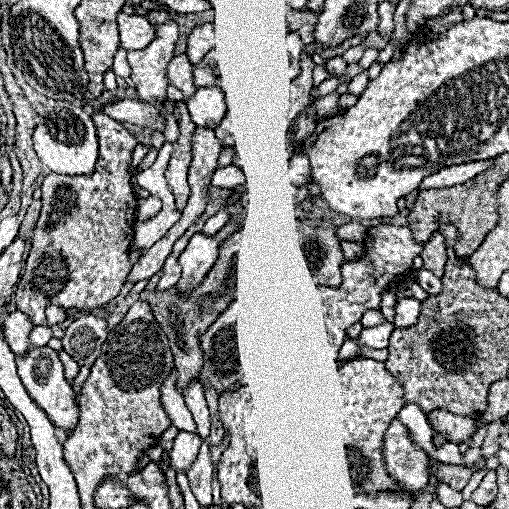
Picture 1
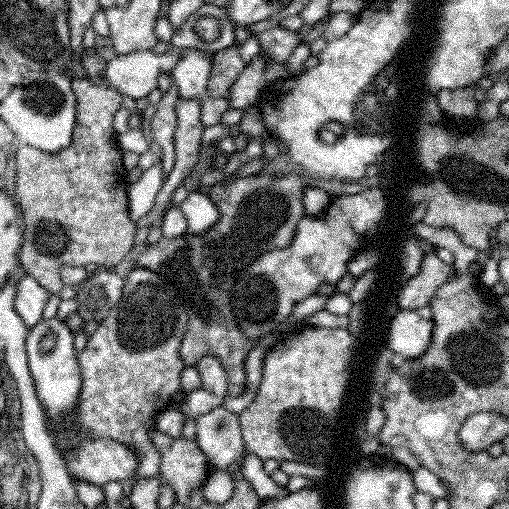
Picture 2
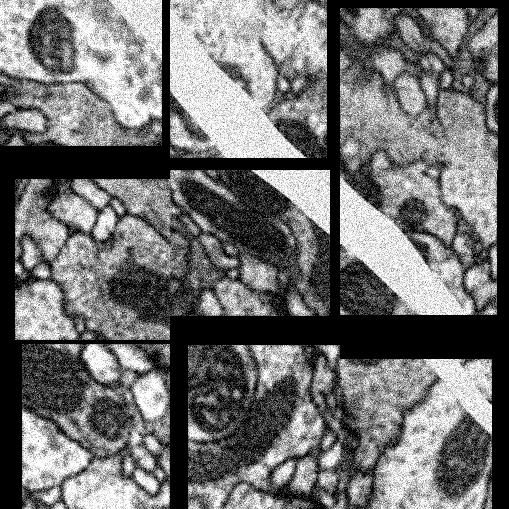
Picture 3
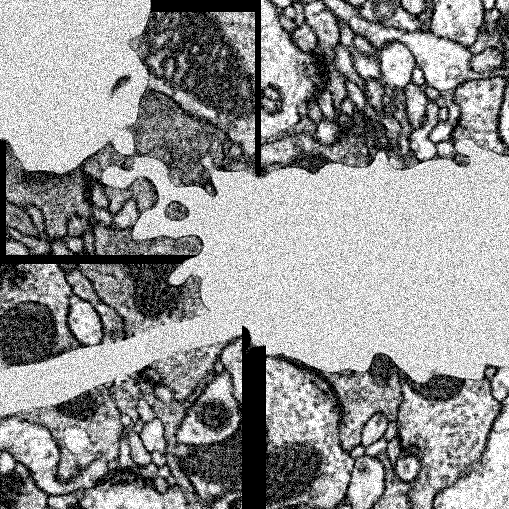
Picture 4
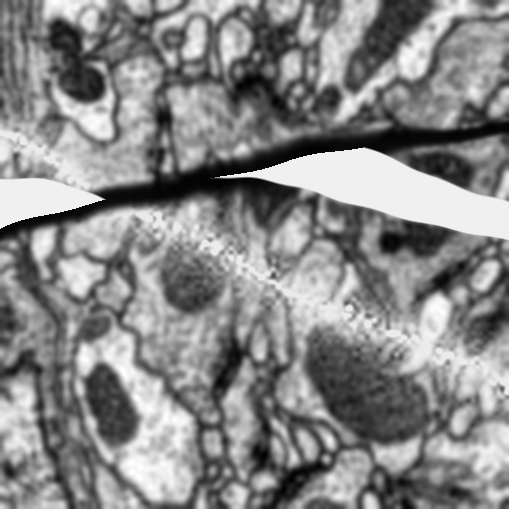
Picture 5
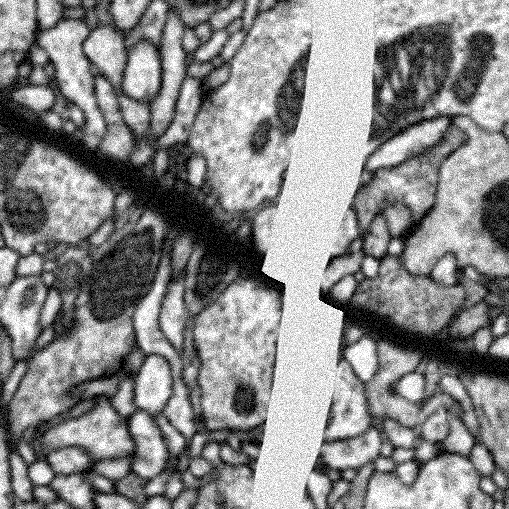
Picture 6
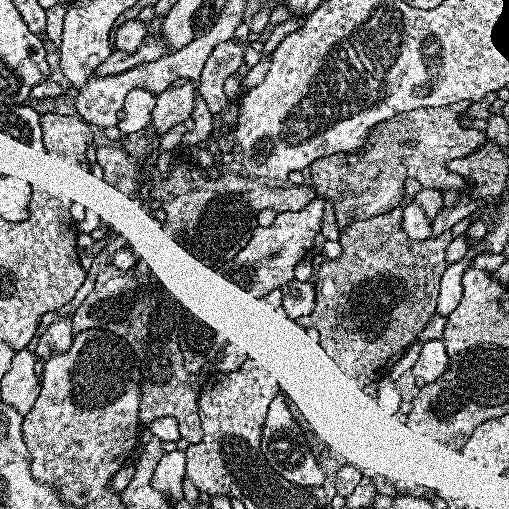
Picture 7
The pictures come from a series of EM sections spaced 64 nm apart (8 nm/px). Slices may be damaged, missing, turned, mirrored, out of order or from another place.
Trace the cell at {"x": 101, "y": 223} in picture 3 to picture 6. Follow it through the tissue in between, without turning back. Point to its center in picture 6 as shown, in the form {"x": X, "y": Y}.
{"x": 445, "y": 272}

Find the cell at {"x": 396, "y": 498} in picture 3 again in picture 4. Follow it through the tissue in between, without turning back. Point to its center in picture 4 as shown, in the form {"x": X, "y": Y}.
{"x": 474, "y": 508}

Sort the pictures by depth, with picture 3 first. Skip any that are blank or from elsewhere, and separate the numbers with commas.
3, 5, 7, 4, 2, 1, 6

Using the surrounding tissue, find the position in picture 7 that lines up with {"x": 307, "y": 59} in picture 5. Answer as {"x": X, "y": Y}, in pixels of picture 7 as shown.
{"x": 244, "y": 112}

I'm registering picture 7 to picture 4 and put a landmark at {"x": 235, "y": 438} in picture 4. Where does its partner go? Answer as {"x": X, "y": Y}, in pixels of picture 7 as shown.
{"x": 266, "y": 468}

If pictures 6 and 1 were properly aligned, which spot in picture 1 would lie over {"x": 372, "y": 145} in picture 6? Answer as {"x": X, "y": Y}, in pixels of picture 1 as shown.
{"x": 420, "y": 171}

